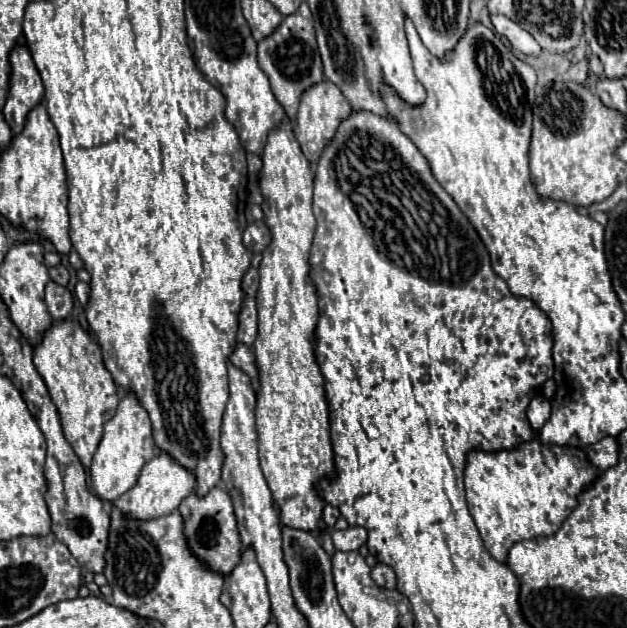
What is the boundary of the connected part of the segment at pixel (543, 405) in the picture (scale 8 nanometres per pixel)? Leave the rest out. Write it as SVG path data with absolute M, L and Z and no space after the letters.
M535 396L527 408L527 418L535 430L539 430L551 414L551 404L545 396Z

